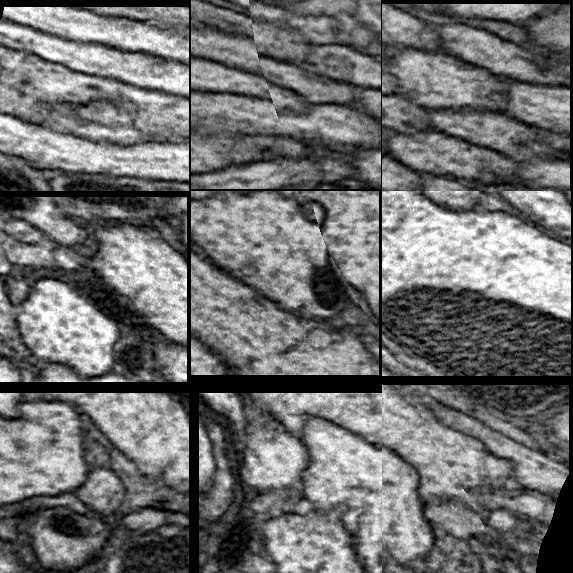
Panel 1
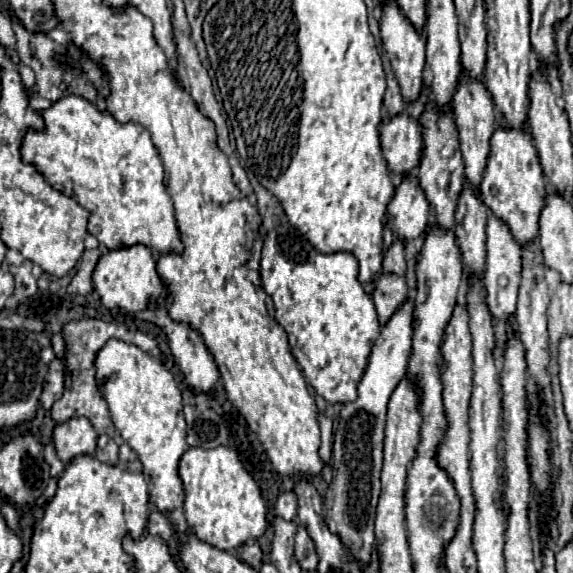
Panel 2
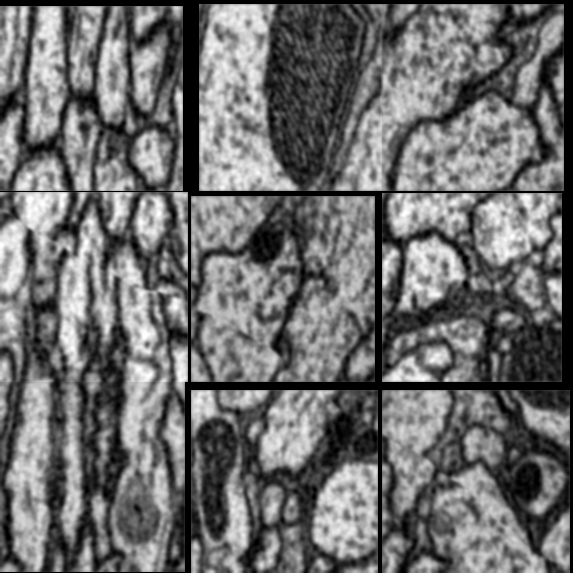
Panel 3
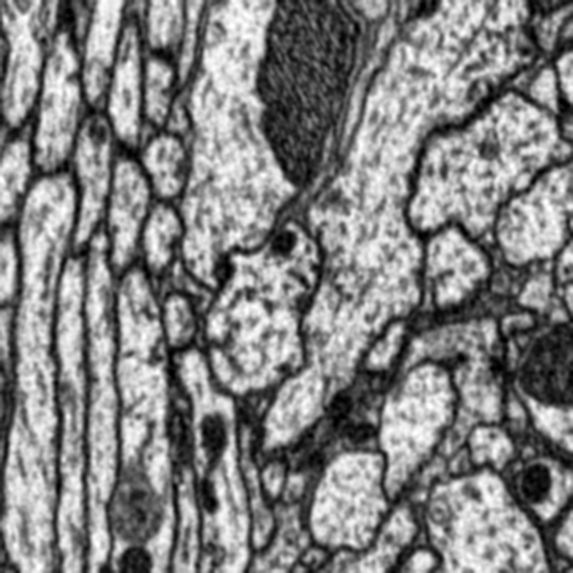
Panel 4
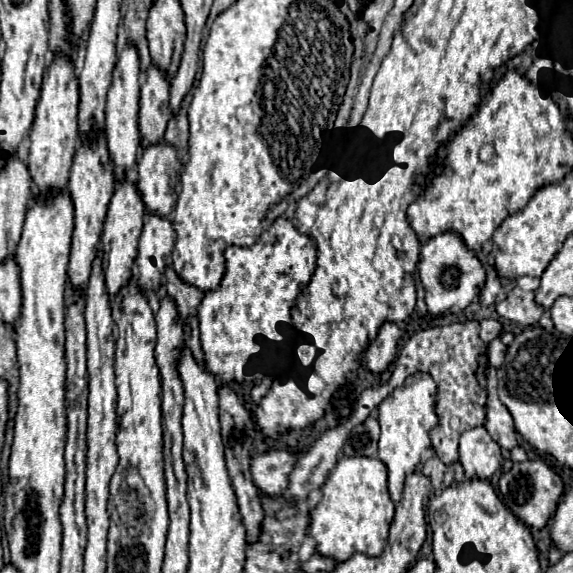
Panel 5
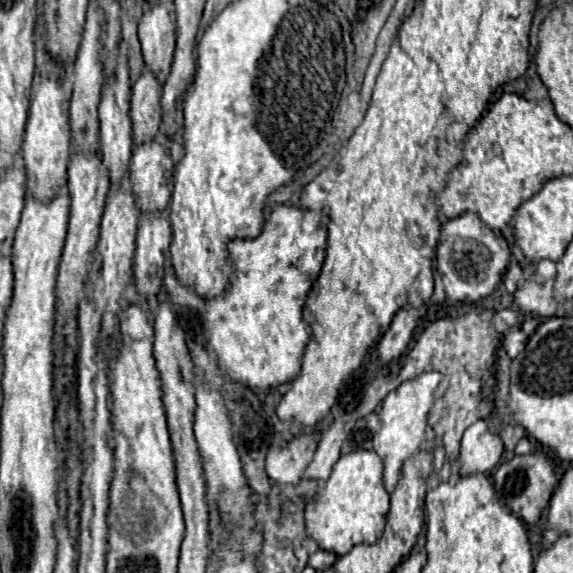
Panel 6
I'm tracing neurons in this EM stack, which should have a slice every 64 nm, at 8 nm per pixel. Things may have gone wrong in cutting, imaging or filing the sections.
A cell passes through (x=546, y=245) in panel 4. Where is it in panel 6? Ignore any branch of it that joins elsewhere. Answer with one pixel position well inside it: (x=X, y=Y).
(x=545, y=226)

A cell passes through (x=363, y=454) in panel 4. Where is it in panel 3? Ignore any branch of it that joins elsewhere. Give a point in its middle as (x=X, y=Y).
(x=351, y=518)

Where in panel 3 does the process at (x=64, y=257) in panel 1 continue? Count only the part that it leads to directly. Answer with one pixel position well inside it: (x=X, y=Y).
(x=292, y=512)

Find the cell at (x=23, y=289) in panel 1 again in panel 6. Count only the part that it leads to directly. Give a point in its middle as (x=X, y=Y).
(x=321, y=562)

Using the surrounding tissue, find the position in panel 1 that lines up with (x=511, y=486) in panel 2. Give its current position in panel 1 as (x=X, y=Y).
(x=136, y=44)

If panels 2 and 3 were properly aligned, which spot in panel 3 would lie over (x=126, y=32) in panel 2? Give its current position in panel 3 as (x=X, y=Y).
(x=429, y=31)

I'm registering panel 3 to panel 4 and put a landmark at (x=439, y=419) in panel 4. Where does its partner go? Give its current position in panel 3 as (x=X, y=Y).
(x=428, y=422)

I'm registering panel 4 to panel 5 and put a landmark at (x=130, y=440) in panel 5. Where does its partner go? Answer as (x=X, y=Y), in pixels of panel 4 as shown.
(x=134, y=445)

